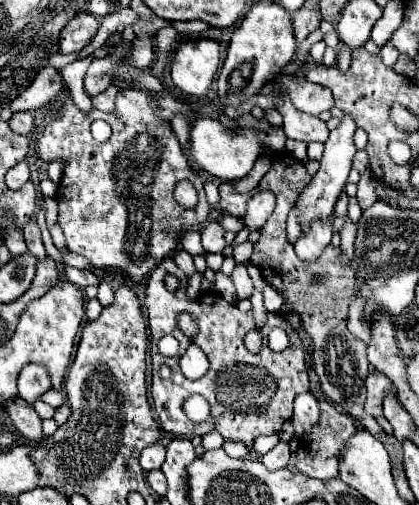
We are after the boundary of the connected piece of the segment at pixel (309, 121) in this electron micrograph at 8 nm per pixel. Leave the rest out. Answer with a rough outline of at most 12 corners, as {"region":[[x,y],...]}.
{"region":[[289,103],[283,115],[287,139],[325,143],[329,129],[319,117],[301,113]]}

